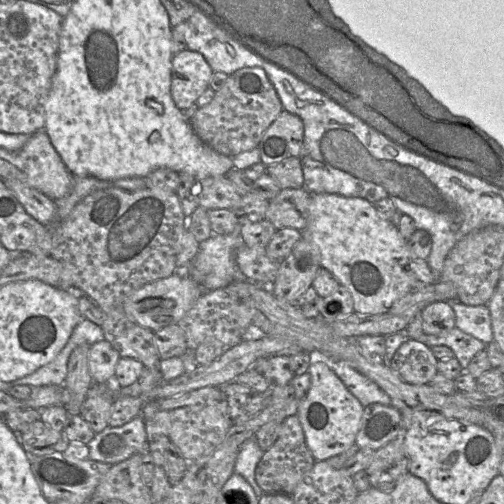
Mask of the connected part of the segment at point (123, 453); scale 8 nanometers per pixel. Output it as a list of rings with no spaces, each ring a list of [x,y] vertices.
[[[137,416],[121,427],[107,426],[87,444],[89,459],[110,465],[118,464],[137,453],[147,451],[143,418]]]

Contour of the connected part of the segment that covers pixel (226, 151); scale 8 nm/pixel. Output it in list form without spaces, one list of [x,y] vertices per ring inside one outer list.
[[[243,67],[228,76],[209,104],[198,108],[190,125],[203,143],[215,152],[233,159],[240,153],[257,148],[266,130],[282,111],[282,103],[265,71],[259,67]]]

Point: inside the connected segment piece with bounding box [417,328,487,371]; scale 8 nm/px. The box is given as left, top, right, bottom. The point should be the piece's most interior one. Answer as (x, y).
(464, 346)

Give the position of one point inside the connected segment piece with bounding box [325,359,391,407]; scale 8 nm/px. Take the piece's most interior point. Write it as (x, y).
(365, 390)

